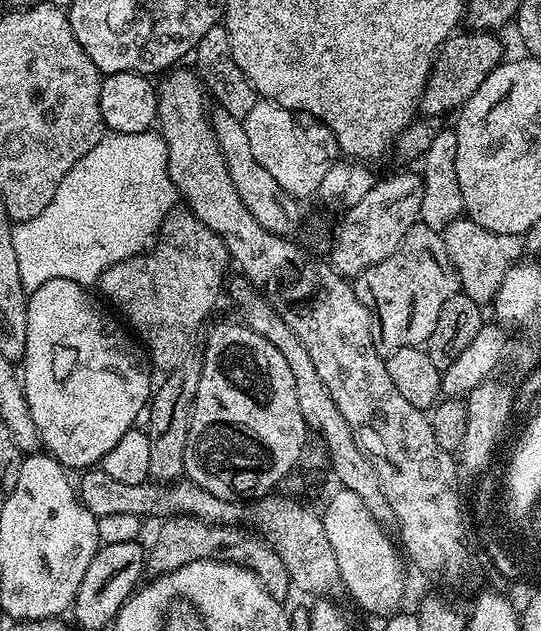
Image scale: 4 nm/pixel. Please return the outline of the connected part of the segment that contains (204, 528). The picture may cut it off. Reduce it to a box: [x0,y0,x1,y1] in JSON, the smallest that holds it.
[147,515,291,602]

